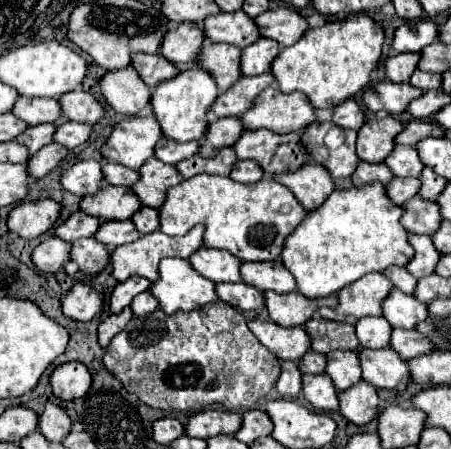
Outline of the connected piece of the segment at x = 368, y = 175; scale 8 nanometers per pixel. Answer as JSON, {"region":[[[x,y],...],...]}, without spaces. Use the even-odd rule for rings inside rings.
{"region":[[[360,162],[356,168],[358,168],[356,174],[352,174],[352,184],[354,184],[354,186],[364,186],[364,184],[374,182],[374,180],[386,184],[386,182],[390,182],[390,178],[392,178],[392,172],[390,172],[384,164]]]}

